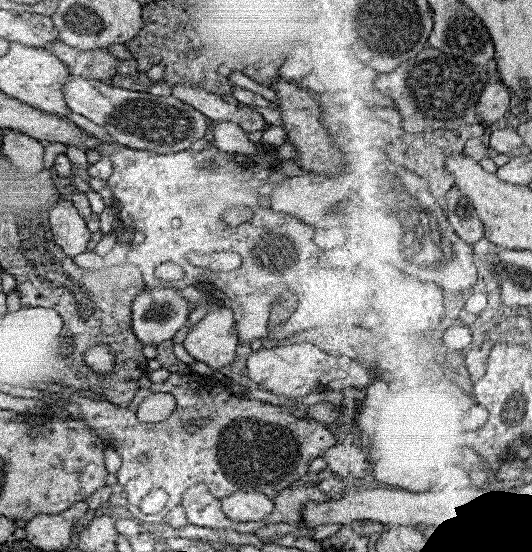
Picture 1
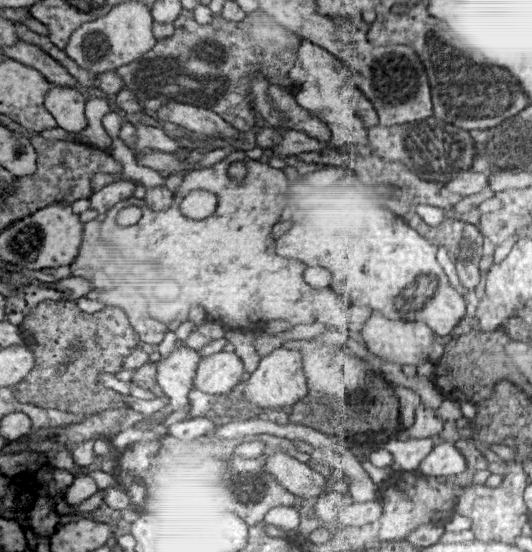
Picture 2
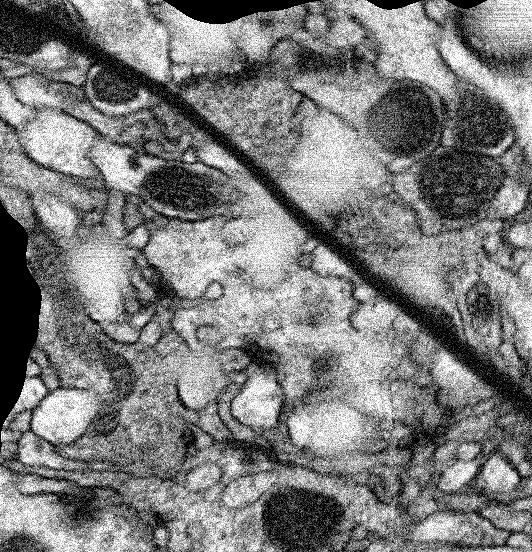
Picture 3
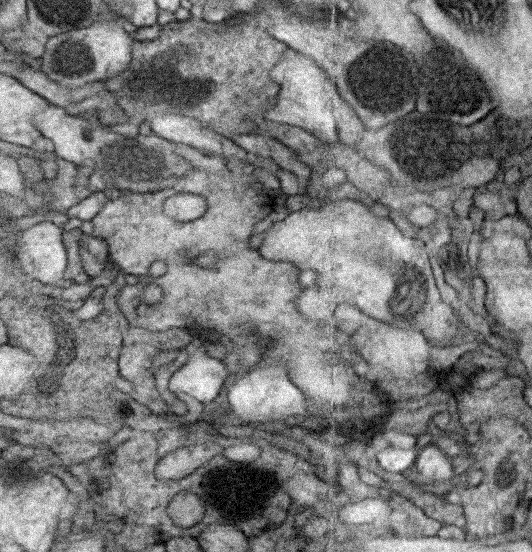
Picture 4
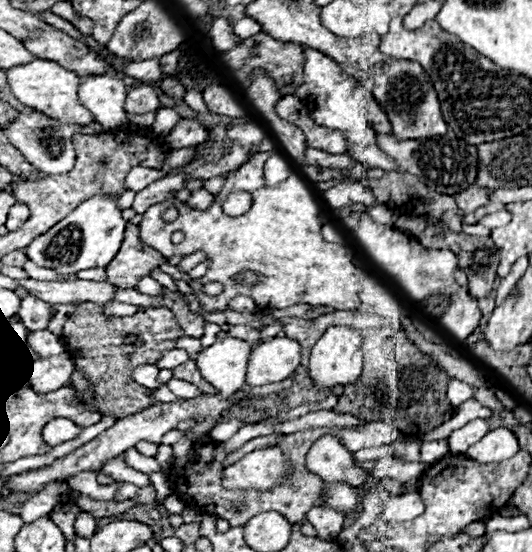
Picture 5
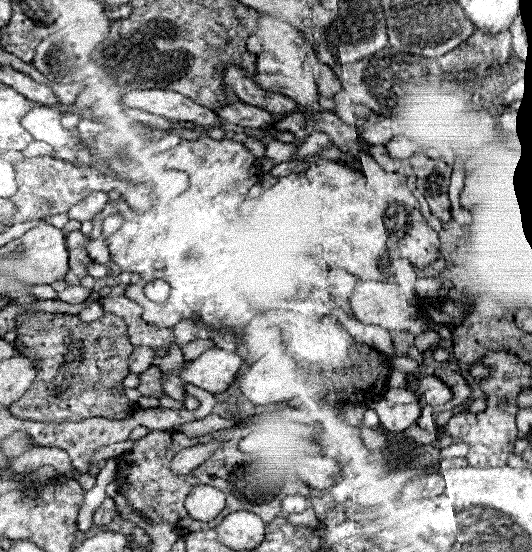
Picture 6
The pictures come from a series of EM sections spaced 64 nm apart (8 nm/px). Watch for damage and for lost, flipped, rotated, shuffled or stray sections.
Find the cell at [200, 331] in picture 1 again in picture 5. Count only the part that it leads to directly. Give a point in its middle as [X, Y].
[277, 359]

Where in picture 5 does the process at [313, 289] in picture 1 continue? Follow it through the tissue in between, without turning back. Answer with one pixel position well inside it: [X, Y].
[279, 237]

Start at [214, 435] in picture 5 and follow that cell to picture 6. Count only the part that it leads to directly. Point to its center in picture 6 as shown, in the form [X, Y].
[212, 423]

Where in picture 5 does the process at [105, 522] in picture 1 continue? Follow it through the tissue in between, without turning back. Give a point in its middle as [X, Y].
[117, 539]

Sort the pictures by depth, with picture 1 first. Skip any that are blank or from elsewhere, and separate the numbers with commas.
1, 3, 4, 6, 2, 5

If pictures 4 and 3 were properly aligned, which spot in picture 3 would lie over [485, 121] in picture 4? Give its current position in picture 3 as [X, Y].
[511, 150]

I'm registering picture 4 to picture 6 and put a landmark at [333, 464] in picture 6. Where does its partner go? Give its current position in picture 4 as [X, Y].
[315, 480]

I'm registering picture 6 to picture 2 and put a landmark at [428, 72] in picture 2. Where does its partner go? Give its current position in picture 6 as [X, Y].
[378, 4]

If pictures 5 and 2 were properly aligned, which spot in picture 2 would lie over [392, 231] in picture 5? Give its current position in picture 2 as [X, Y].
[382, 211]

